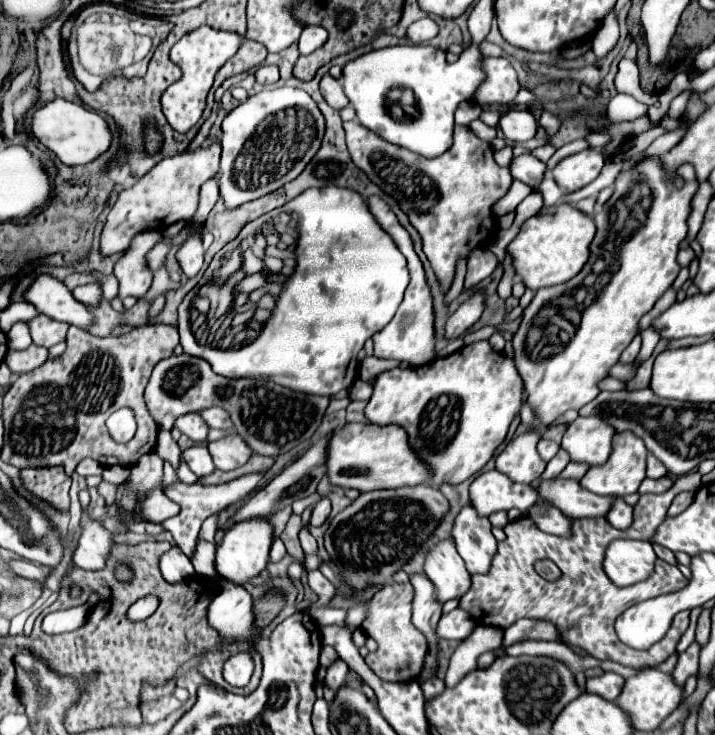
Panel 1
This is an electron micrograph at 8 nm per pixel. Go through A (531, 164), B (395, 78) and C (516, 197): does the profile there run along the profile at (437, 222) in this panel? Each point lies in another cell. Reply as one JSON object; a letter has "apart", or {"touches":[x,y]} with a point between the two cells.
{"A":{"touches":[510,172]},"B":{"touches":[404,147]},"C":{"touches":[499,199]}}

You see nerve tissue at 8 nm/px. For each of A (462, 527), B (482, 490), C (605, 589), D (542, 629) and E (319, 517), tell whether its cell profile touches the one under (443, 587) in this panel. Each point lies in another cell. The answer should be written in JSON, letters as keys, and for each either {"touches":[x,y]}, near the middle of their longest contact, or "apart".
{"A":{"touches":[460,556]},"B":"apart","C":{"touches":[469,588]},"D":"apart","E":"apart"}

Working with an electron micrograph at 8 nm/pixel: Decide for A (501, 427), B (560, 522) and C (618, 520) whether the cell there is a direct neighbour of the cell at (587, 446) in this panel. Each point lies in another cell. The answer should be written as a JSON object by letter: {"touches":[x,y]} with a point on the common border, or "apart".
{"A":"apart","B":"apart","C":"apart"}

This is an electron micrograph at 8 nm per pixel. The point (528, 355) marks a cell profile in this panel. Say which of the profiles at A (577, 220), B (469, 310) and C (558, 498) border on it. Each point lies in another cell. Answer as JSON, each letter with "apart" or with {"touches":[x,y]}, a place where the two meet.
{"A":{"touches":[583,266]},"B":"apart","C":"apart"}

